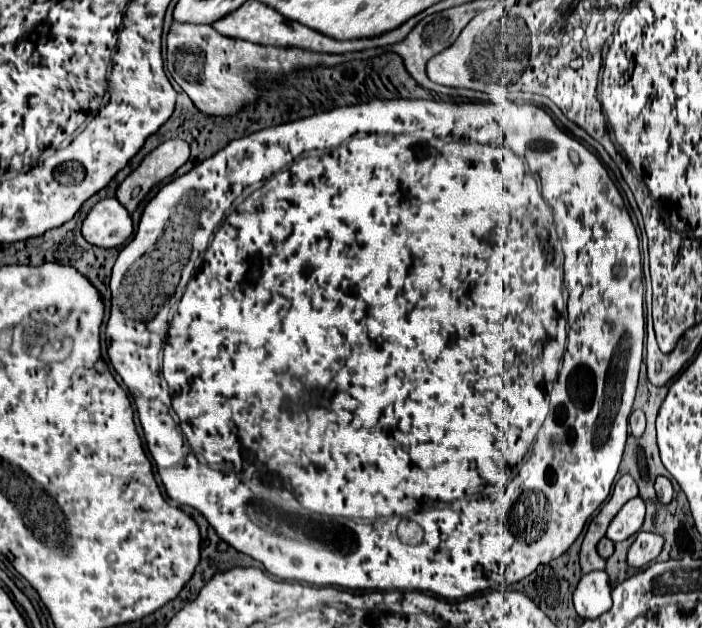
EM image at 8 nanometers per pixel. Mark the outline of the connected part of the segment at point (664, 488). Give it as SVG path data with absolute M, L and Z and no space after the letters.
M656 477L656 483L654 483L654 489L658 493L658 499L666 505L672 501L672 495L674 495L674 489L672 489L672 483L666 479L666 477Z

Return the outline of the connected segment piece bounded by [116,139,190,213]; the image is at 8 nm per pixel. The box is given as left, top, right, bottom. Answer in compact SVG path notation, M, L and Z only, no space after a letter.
M170 139L158 145L154 151L150 151L144 161L134 169L116 189L116 199L126 207L128 213L134 213L134 209L140 205L140 201L148 195L148 191L172 177L188 159L190 147L182 143L182 139Z

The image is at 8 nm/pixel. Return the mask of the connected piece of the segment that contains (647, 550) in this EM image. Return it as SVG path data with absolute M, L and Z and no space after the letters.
M636 533L636 541L628 549L628 565L634 569L642 569L652 563L662 551L662 537L656 533Z

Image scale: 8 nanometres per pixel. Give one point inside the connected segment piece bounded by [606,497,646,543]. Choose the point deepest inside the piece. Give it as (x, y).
(628, 520)

